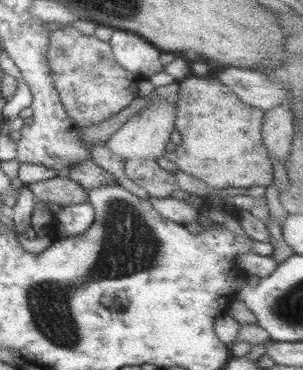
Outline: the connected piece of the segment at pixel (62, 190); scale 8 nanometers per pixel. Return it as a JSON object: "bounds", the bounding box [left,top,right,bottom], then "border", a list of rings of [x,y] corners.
{"bounds":[25,174,88,207],"border":[[[66,174],[25,186],[33,192],[37,201],[49,201],[62,207],[77,205],[88,200],[87,190],[73,179],[68,178]]]}

